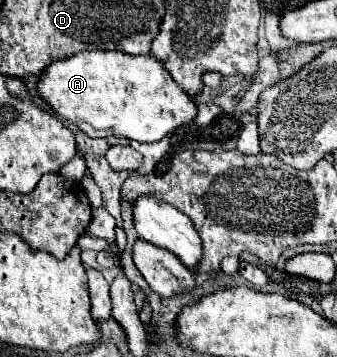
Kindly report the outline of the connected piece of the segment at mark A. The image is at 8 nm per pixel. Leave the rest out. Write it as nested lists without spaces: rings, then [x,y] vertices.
[[[83,50],[61,62],[53,62],[41,74],[37,90],[41,98],[47,100],[61,118],[79,124],[81,130],[91,138],[125,136],[137,142],[157,142],[171,130],[191,122],[197,116],[197,106],[193,98],[171,78],[171,74],[161,66],[157,58],[143,54],[131,56],[125,52],[109,50]]]

